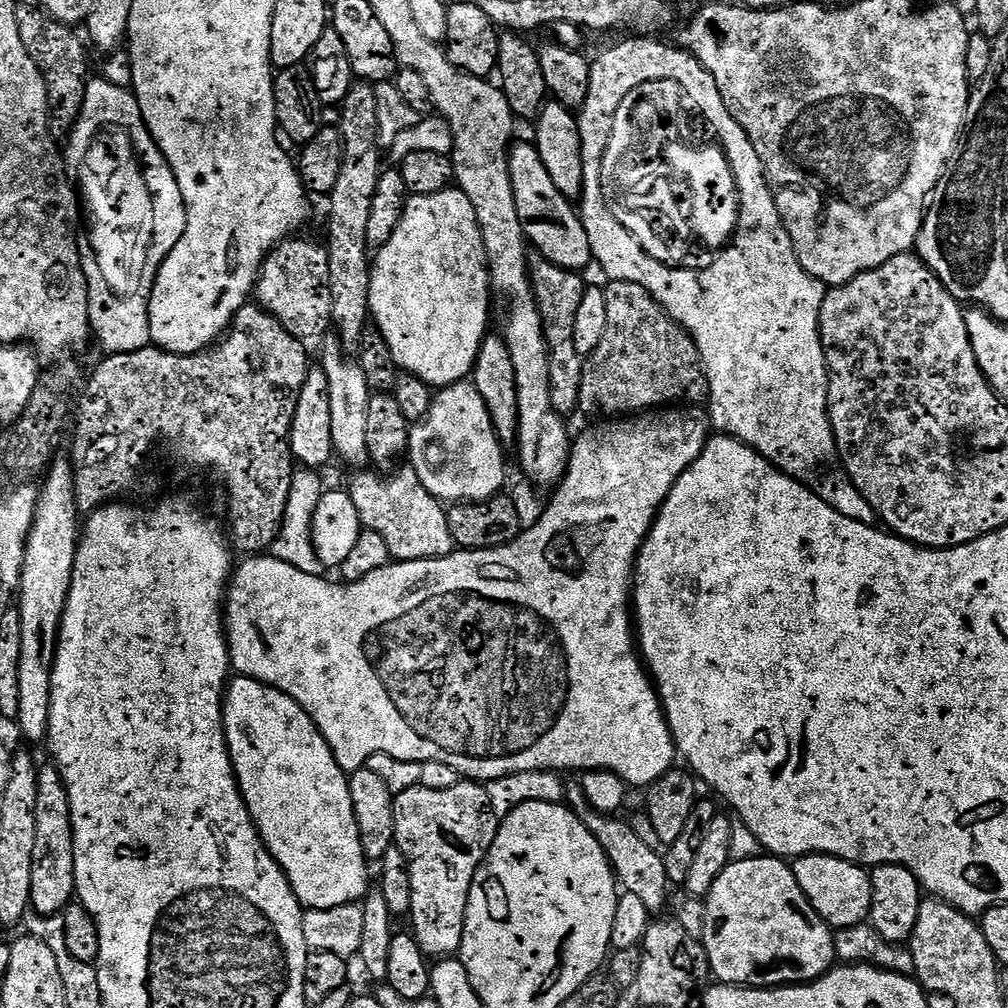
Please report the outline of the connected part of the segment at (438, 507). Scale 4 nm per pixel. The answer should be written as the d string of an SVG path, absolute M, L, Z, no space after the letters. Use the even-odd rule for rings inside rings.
M402 466L389 476L364 470L352 480L350 495L363 529L382 535L393 561L431 560L443 555L444 504L422 484L418 471Z

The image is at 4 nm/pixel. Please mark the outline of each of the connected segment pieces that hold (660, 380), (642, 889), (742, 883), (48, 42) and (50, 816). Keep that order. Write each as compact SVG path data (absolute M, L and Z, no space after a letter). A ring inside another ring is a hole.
M639 289L640 296L606 295L606 330L602 342L583 361L579 411L592 418L628 418L661 406L700 406L708 400L708 375L698 346L688 331L650 294Z
M596 814L590 820L590 827L594 838L604 848L608 860L612 863L612 870L616 874L619 887L625 892L636 895L645 904L649 914L660 914L664 903L668 900L668 884L664 870L664 858L638 838L637 831L629 821L620 814Z
M761 854L752 860L732 860L718 874L718 882L708 891L704 905L704 949L710 958L712 976L721 984L754 988L810 984L837 963L833 929L810 906L806 894L802 894L802 886L798 886L791 867L783 859Z
M36 6L17 7L16 21L22 46L26 46L30 58L36 63L46 82L50 127L53 133L67 134L72 131L72 127L82 114L82 102L86 102L86 86L90 73L88 73L88 52L84 49L85 41L83 39L80 41L72 33L75 31L69 25L52 19L47 12Z
M55 763L43 765L38 774L38 818L33 852L33 874L30 876L31 911L40 916L59 917L76 896L76 879L74 878L74 834L72 833L72 815L70 814L70 798L68 788L64 785L64 775Z

